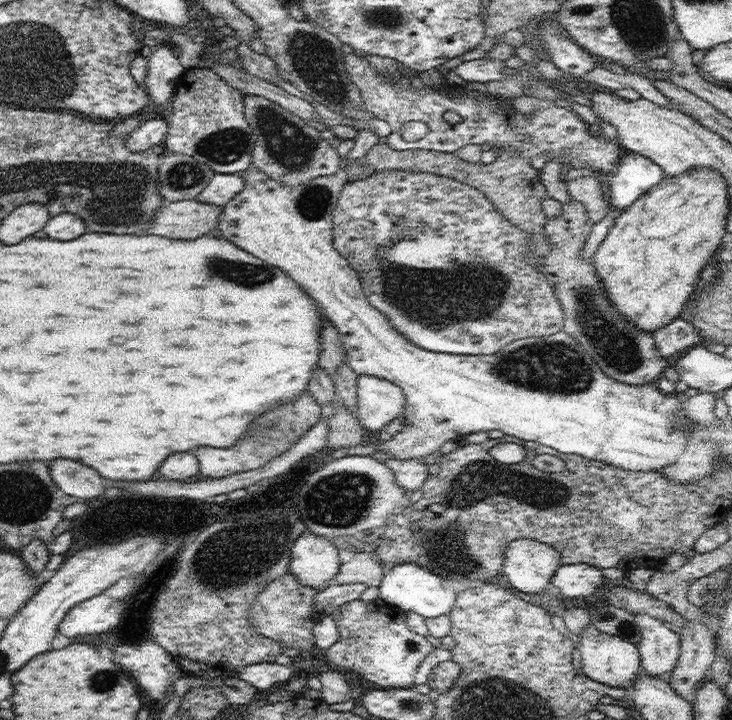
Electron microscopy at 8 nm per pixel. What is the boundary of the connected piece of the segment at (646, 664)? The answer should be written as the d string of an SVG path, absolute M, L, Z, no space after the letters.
M644 620L644 640L637 644L642 675L671 674L680 656L680 637L660 620Z

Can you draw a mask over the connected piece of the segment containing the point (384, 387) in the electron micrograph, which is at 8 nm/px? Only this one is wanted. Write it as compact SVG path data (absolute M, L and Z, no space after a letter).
M361 374L356 383L356 394L359 421L366 430L381 431L404 416L406 395L389 380Z

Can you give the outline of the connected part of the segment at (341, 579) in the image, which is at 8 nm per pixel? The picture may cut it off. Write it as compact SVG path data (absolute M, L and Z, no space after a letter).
M359 552L354 559L341 564L338 574L333 578L336 584L364 583L379 588L382 577L386 574L377 552Z

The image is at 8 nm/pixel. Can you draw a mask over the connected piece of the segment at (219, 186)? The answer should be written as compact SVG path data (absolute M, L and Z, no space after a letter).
M215 173L196 199L222 207L243 188L244 179L241 173Z

